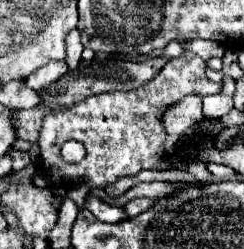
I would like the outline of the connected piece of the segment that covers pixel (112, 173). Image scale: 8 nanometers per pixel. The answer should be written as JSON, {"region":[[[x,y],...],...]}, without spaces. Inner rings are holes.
{"region":[[[184,49],[184,53],[172,57],[150,83],[144,83],[134,91],[90,95],[66,111],[46,115],[38,141],[42,159],[40,171],[52,175],[56,169],[62,173],[66,185],[86,183],[92,189],[106,189],[120,177],[132,177],[140,171],[162,171],[160,161],[168,155],[168,133],[162,113],[188,95],[206,97],[218,93],[222,93],[222,83],[214,83],[206,77],[206,61]],[[70,139],[80,141],[86,147],[86,157],[80,163],[66,163],[60,157],[60,147]]]}

